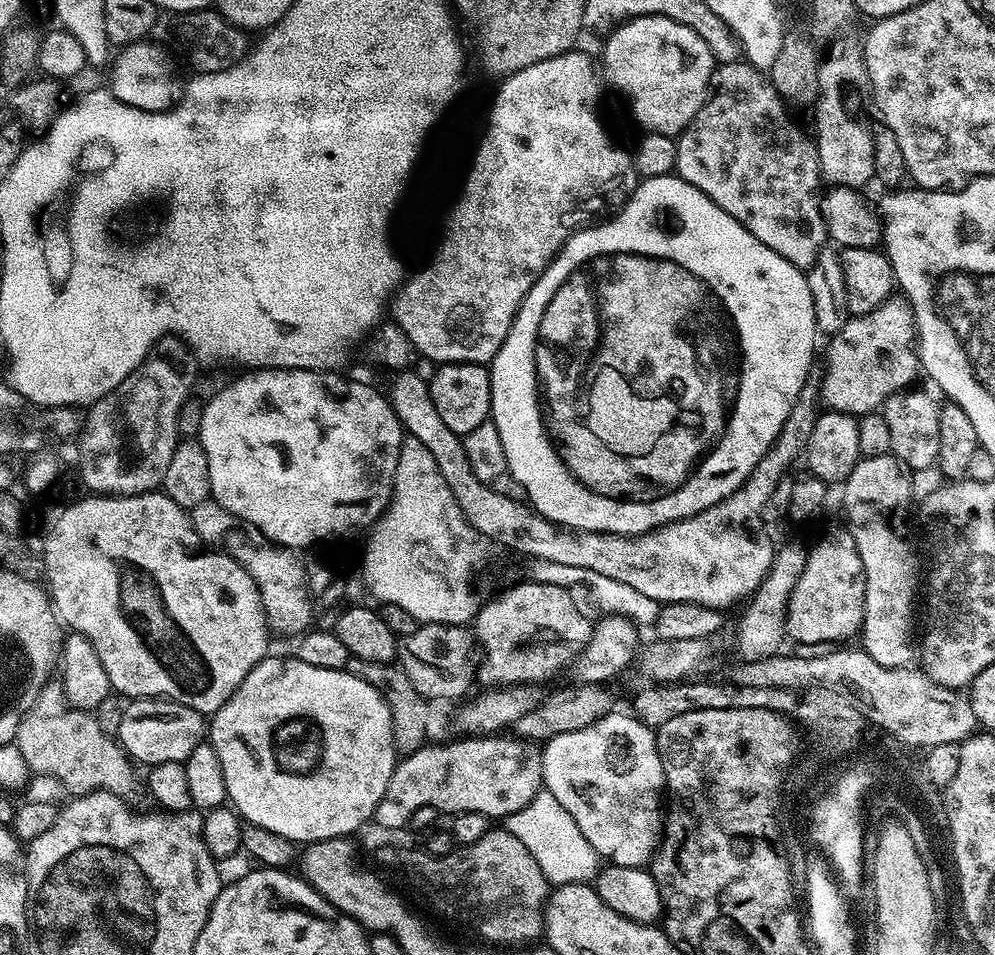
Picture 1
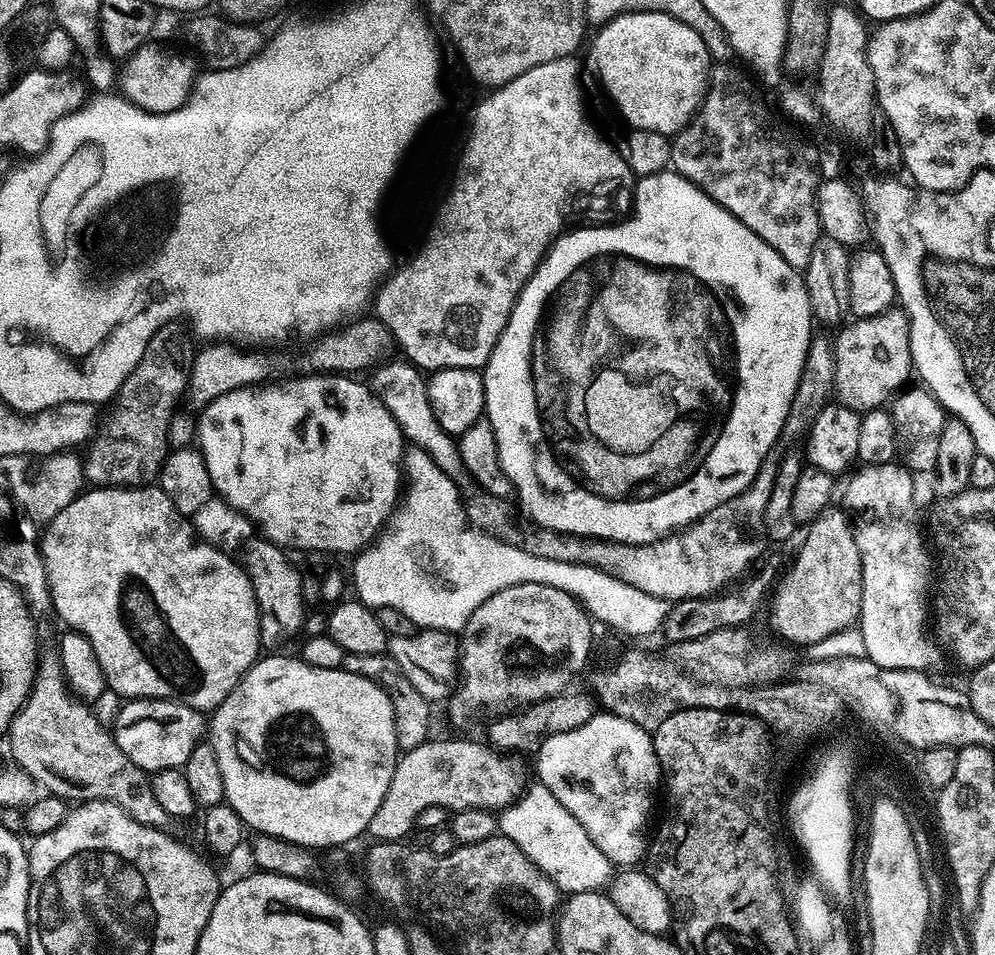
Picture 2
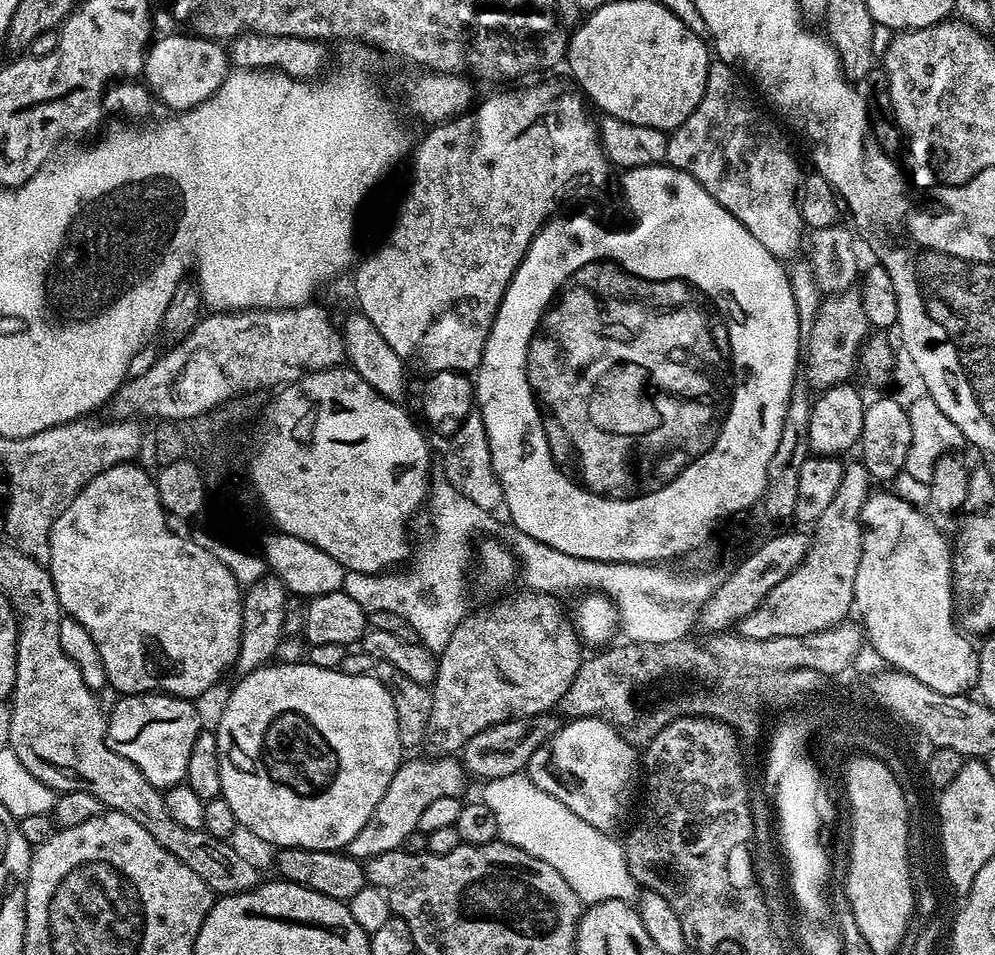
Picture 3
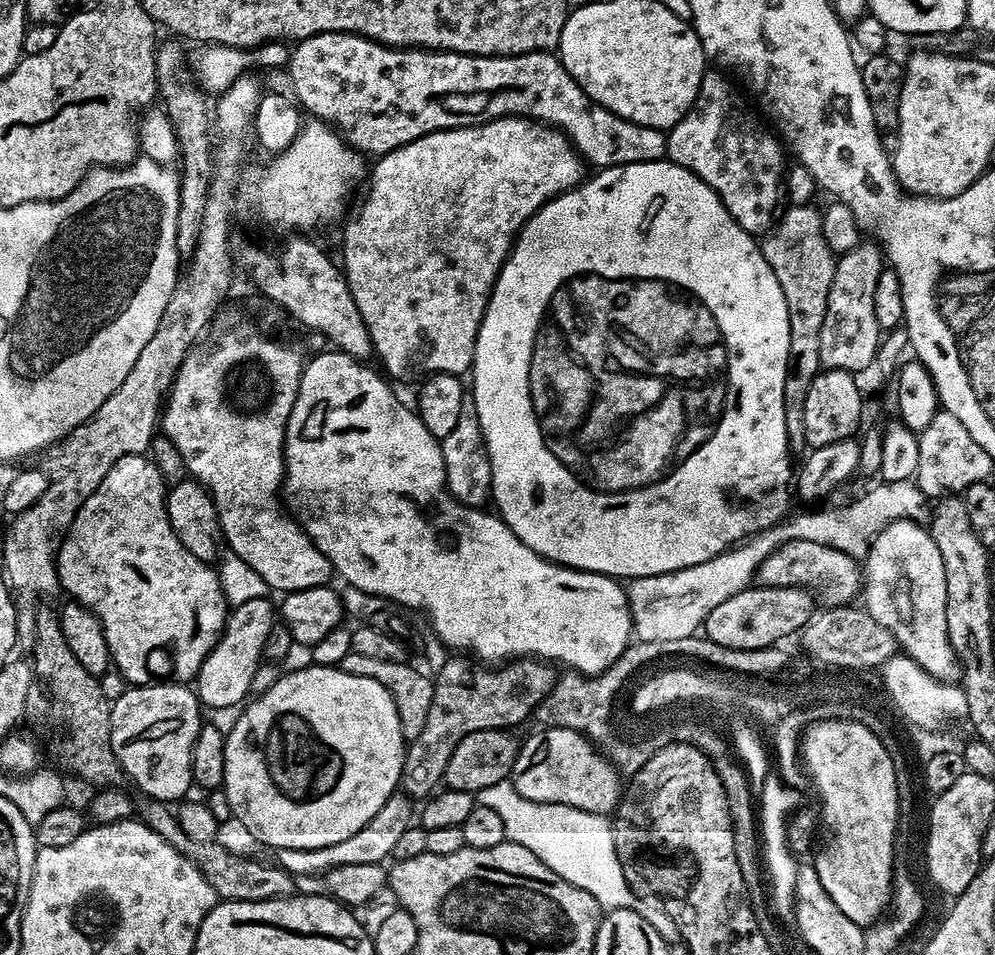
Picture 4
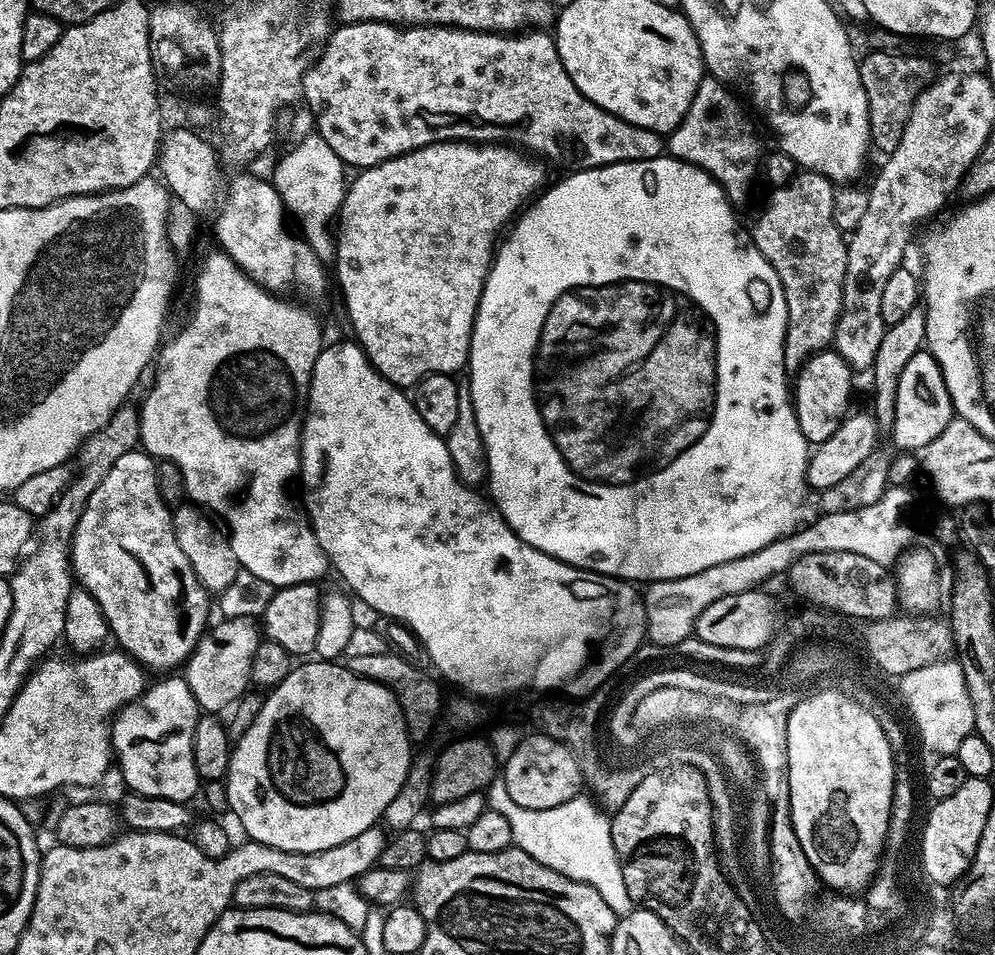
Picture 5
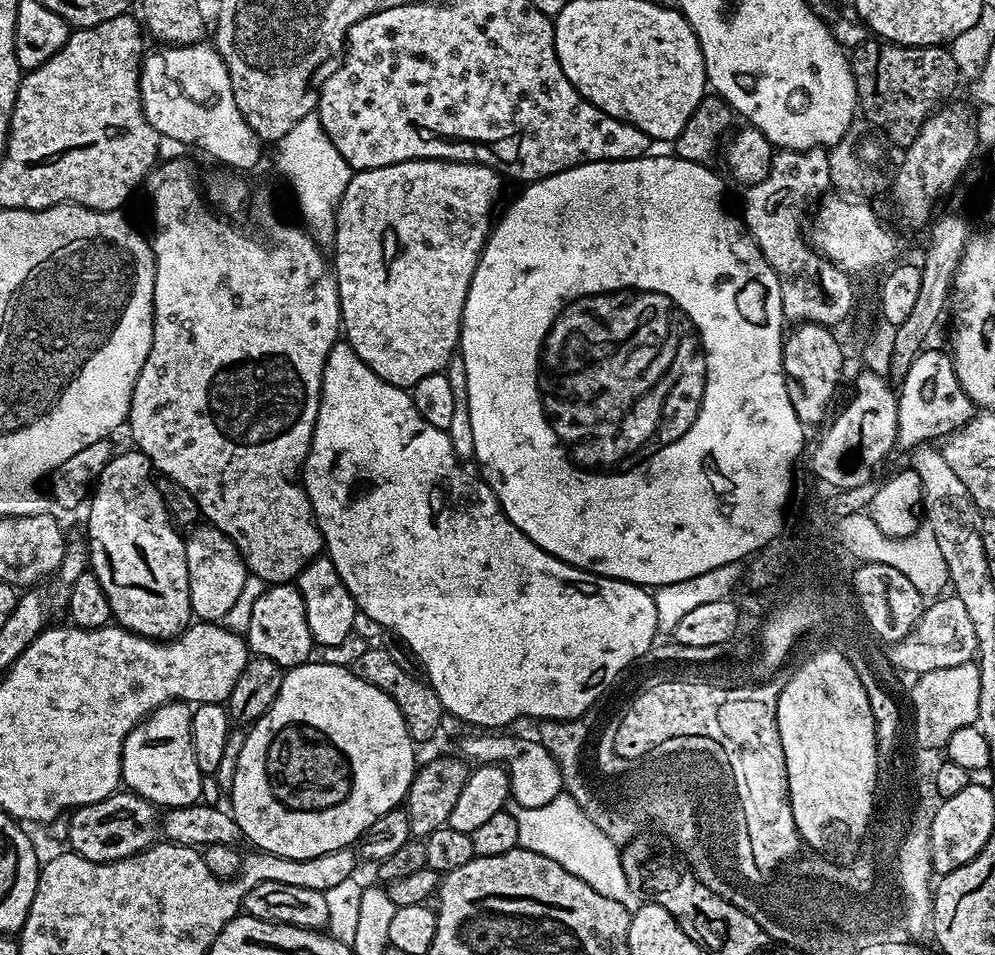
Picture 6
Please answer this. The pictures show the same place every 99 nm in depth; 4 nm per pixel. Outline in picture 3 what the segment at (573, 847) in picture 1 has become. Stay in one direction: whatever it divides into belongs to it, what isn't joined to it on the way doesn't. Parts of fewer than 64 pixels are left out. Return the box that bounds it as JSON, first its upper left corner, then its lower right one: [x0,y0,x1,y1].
[482,772,638,905]

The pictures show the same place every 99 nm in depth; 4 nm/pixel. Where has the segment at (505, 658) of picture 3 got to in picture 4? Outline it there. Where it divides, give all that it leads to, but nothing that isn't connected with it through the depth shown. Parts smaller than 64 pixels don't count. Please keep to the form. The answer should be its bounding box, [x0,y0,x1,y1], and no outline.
[399,658,558,802]

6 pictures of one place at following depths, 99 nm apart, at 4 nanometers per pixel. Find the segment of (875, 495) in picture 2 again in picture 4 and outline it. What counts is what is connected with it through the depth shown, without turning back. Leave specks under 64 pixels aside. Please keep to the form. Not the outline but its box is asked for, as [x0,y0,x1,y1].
[862,520,961,683]

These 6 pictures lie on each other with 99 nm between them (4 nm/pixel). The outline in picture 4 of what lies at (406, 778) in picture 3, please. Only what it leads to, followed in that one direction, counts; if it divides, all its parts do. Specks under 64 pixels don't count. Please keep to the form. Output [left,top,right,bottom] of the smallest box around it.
[275,794,414,878]

